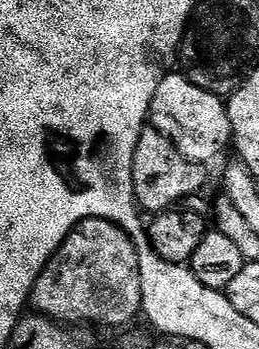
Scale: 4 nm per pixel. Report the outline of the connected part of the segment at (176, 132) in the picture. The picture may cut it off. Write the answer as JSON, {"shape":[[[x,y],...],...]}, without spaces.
{"shape":[[[168,72],[157,84],[149,122],[174,144],[181,156],[200,164],[211,164],[226,146],[228,149],[232,145],[226,101],[218,94],[205,92],[205,88],[197,88],[182,72]]]}

